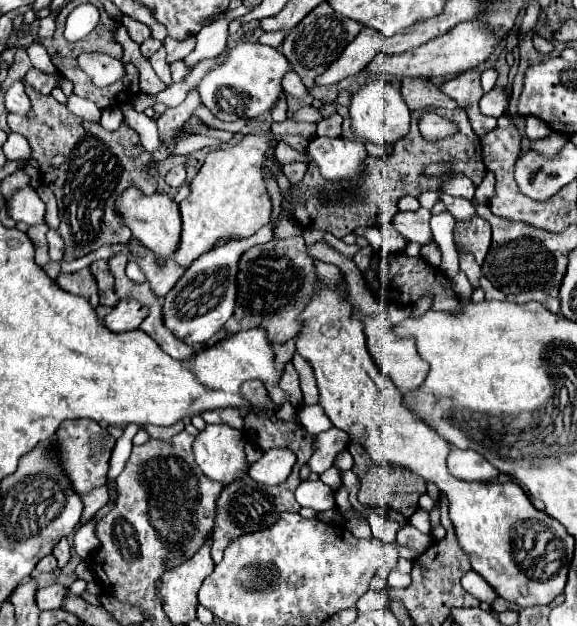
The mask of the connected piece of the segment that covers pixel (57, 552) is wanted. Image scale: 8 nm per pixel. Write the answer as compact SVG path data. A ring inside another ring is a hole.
M63 537L63 541L59 541L53 549L53 555L57 557L57 567L65 567L67 561L71 559L71 553L69 553L69 543L67 543L67 537Z

